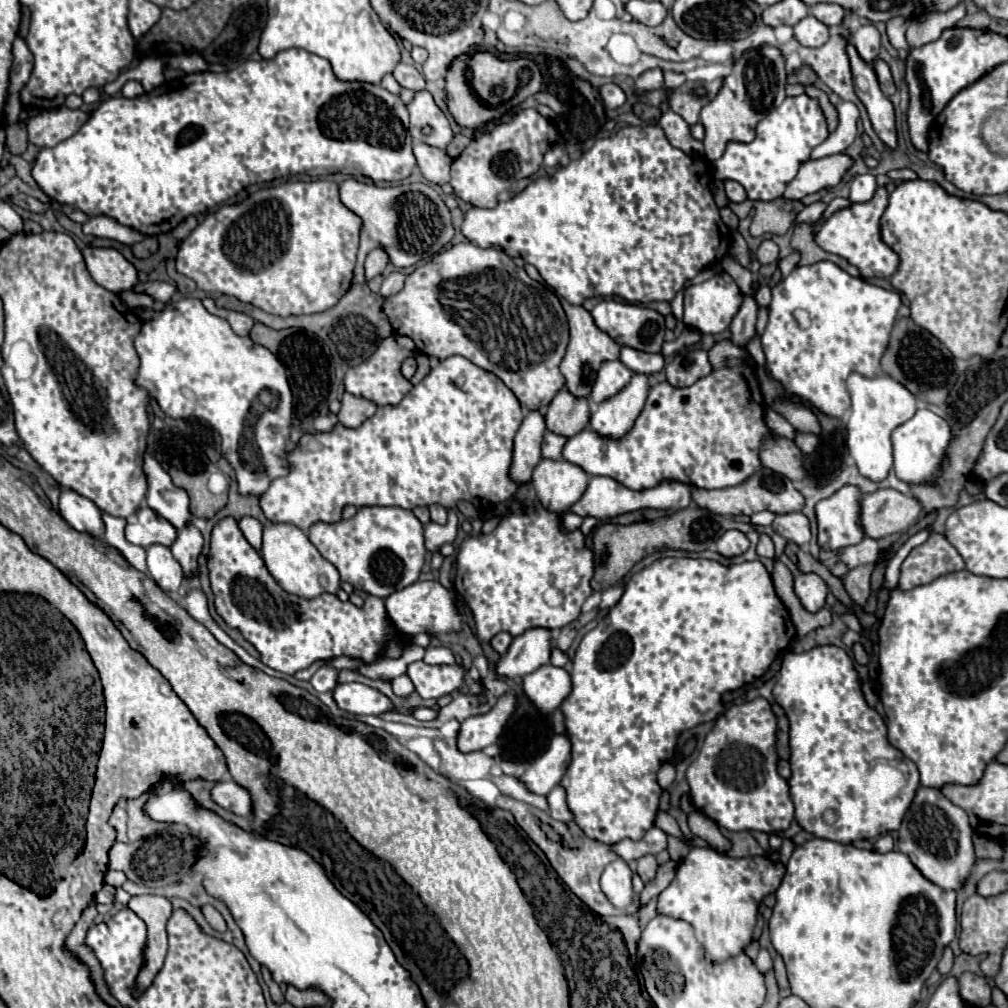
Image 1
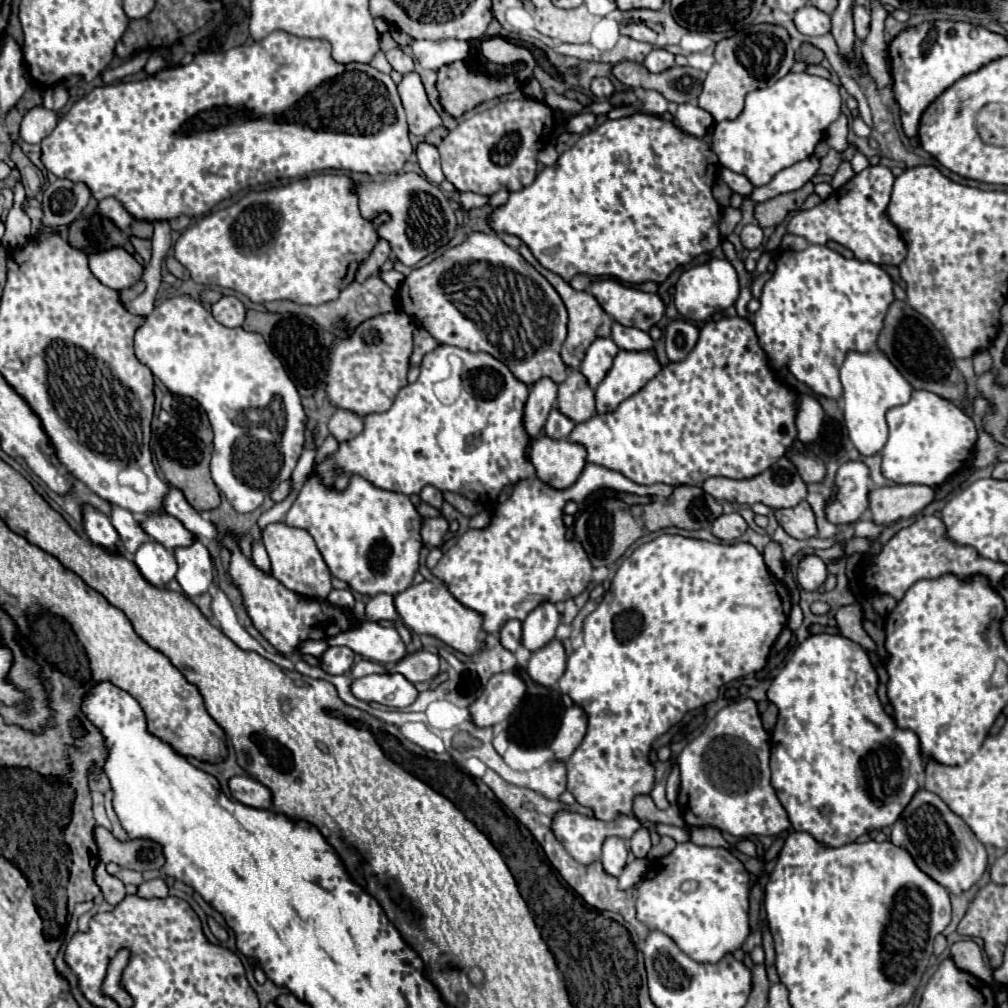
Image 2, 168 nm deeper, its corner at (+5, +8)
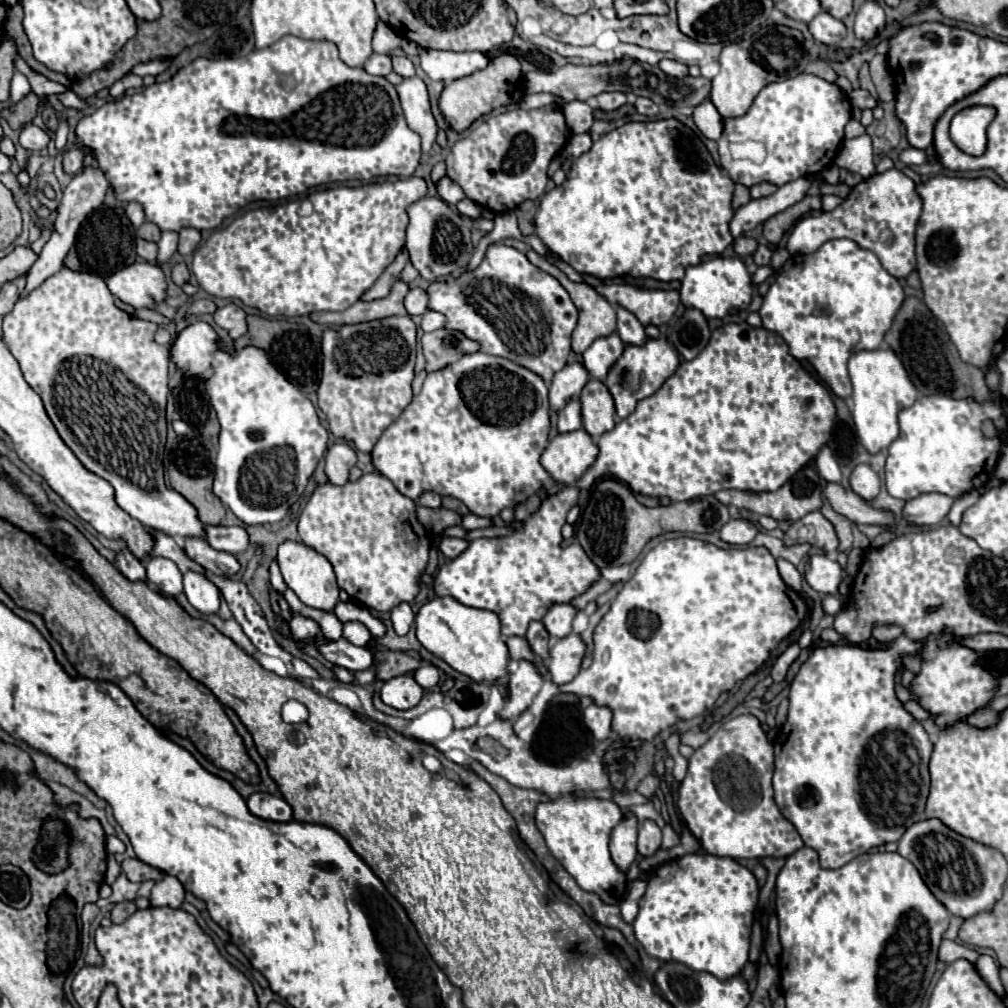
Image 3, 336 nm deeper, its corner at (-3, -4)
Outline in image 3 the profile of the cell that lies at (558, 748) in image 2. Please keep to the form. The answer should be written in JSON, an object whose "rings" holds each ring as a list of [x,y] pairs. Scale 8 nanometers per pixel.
{"rings":[[[590,705],[584,711],[584,721],[586,727],[592,731],[596,739],[606,739],[610,733],[610,723],[612,723],[612,711],[610,707],[600,707],[600,705]]]}

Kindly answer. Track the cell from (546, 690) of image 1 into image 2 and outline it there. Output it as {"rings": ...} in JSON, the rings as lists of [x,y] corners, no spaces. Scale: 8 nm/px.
{"rings":[[[558,639],[550,641],[550,645],[532,653],[526,665],[526,673],[530,675],[530,679],[542,687],[552,687],[554,683],[558,683],[564,671],[566,671],[566,653]]]}

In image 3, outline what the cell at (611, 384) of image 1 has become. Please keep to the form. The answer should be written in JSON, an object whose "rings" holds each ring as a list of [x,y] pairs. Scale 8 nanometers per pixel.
{"rings":[[[610,333],[606,337],[598,337],[584,353],[584,365],[586,369],[590,369],[590,375],[596,379],[602,379],[608,375],[610,365],[614,365],[614,361],[622,355],[624,343],[618,337],[618,333]]]}

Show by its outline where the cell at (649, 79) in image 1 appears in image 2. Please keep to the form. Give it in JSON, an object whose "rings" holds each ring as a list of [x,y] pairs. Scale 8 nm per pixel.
{"rings":[[[652,49],[652,53],[642,63],[650,73],[662,73],[674,65],[674,55],[666,49]]]}

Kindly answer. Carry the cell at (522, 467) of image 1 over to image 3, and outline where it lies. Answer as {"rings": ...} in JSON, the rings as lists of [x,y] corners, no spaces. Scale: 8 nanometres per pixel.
{"rings":[[[578,361],[562,367],[550,383],[550,407],[560,411],[568,401],[572,401],[574,397],[580,397],[588,379],[590,379],[590,373]]]}

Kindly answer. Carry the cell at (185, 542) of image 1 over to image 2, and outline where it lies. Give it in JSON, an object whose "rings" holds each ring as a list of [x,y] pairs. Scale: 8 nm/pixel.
{"rings":[[[194,539],[194,543],[188,547],[176,547],[174,555],[178,561],[176,579],[184,589],[184,593],[188,597],[206,593],[214,577],[208,549],[198,539]]]}

